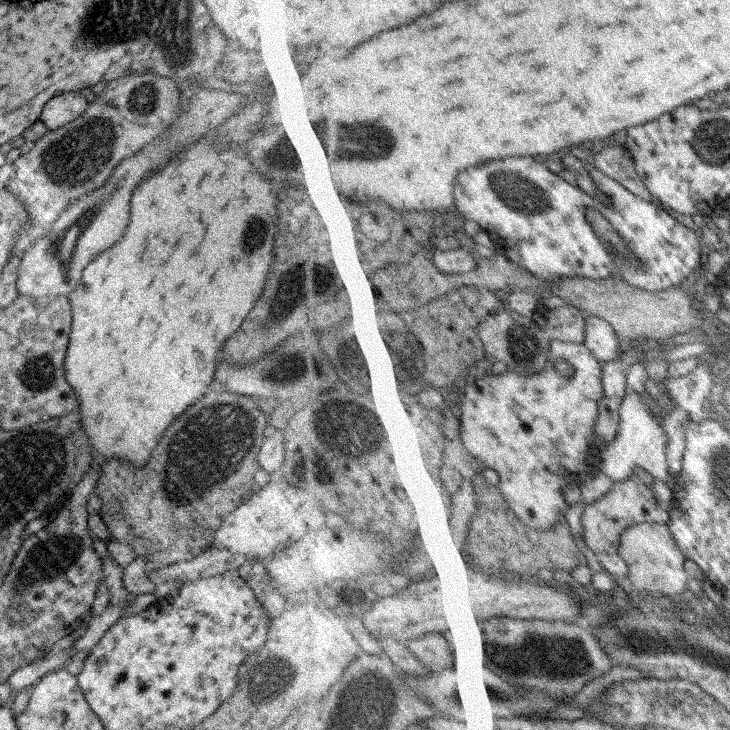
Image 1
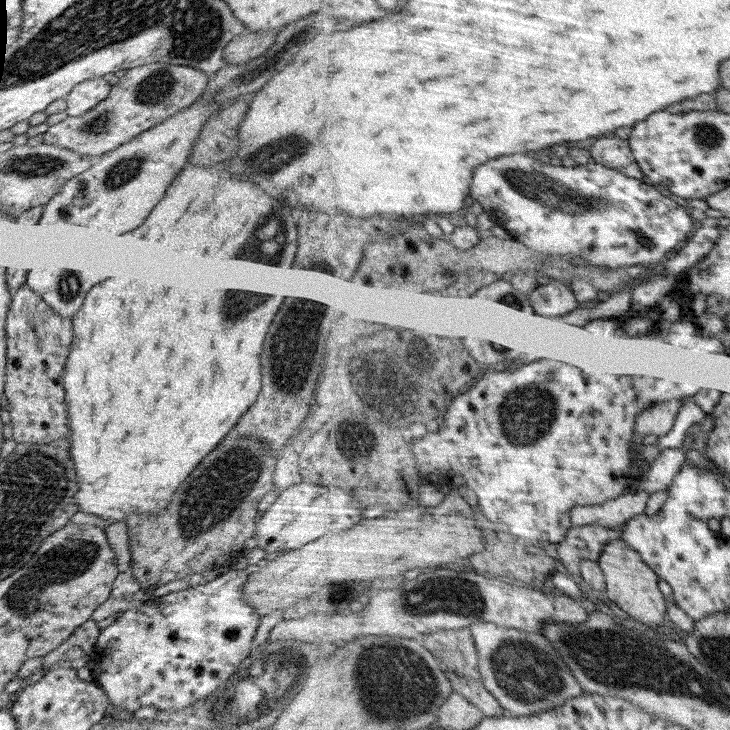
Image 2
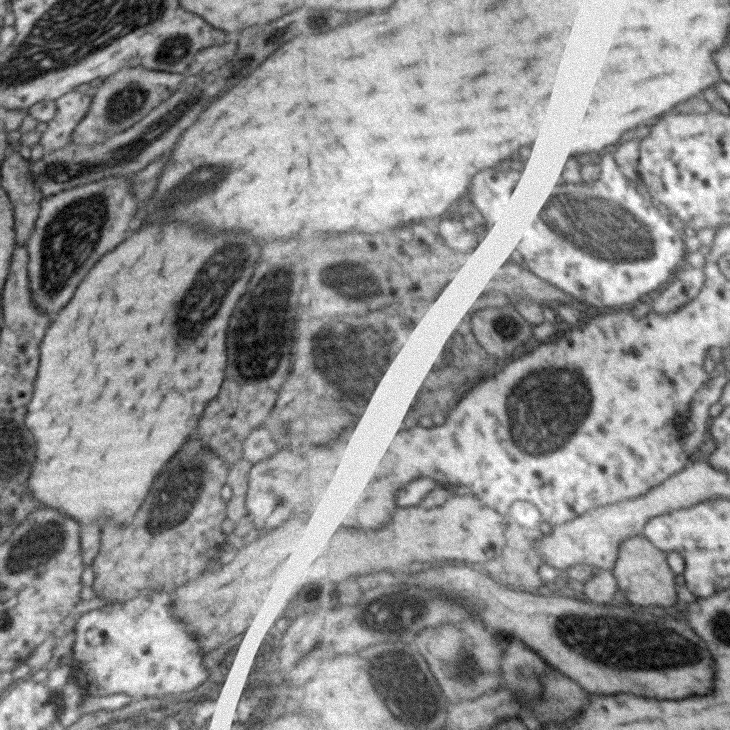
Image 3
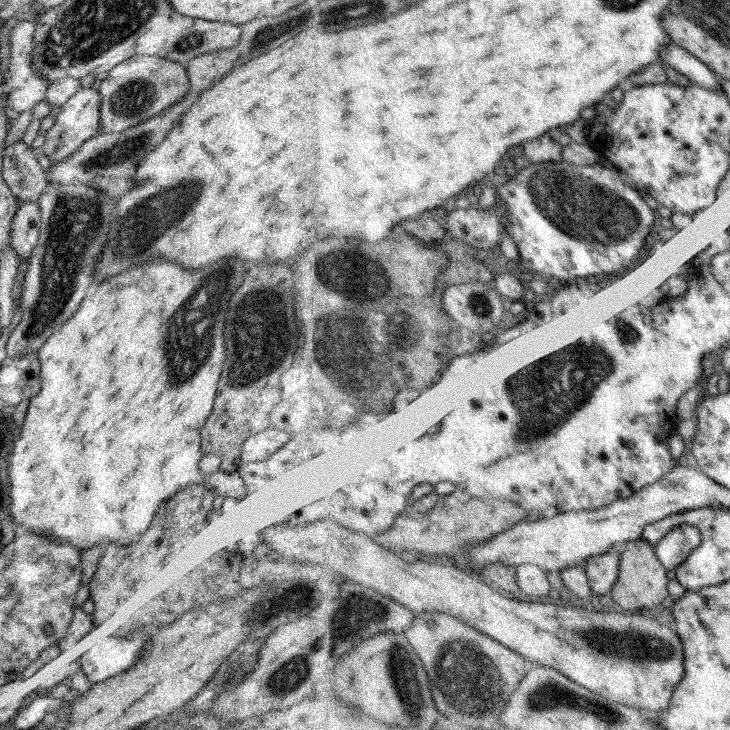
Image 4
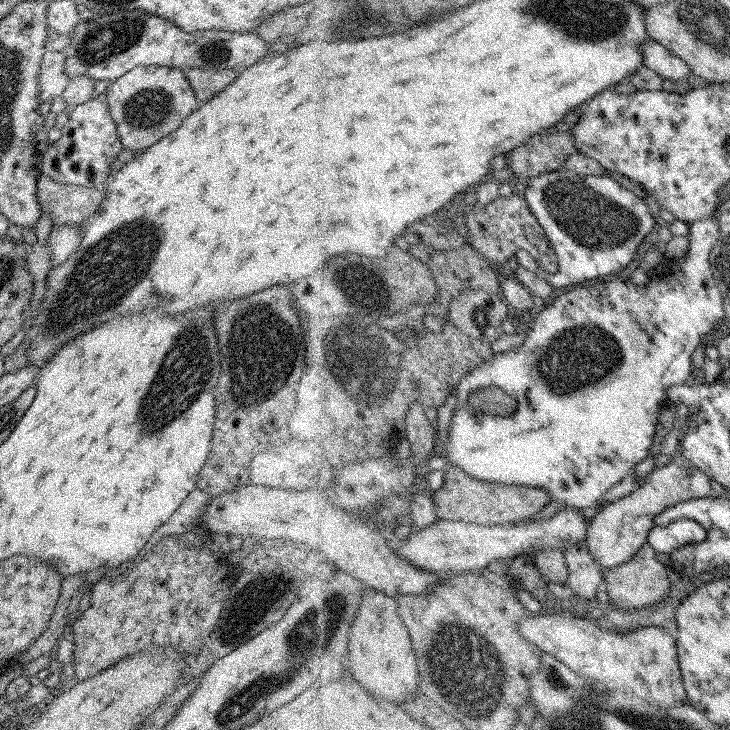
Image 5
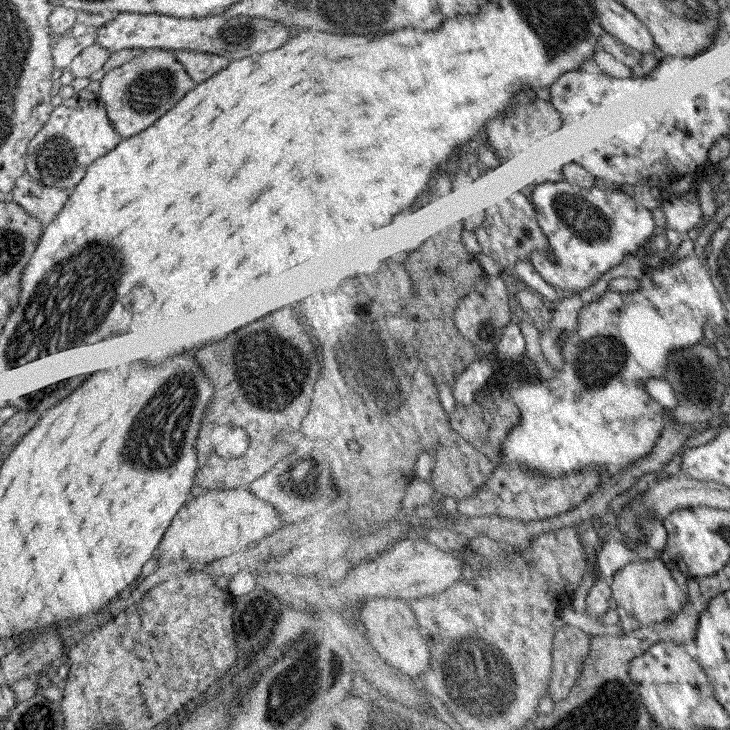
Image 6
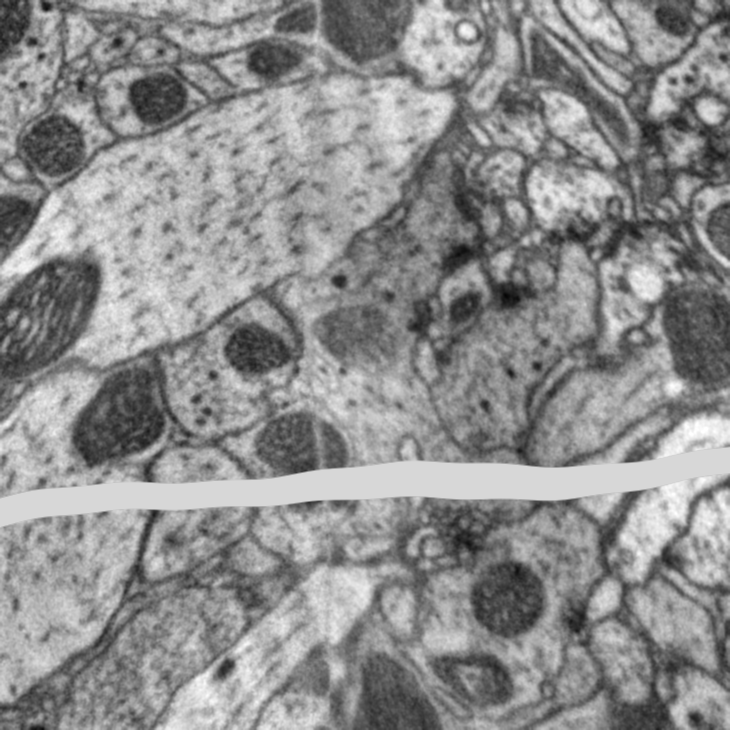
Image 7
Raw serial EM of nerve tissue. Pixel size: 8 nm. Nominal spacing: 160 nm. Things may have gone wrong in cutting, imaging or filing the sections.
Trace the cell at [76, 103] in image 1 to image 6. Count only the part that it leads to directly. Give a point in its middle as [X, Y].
[79, 131]

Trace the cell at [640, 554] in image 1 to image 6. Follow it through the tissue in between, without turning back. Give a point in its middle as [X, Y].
[648, 590]

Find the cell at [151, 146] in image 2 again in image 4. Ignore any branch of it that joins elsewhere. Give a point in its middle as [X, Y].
[76, 221]

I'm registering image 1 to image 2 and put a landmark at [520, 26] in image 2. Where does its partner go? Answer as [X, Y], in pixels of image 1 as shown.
[525, 26]

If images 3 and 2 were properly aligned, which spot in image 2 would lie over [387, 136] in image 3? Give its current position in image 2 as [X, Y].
[407, 131]

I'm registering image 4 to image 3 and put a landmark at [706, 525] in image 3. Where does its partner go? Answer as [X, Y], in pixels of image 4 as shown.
[698, 526]

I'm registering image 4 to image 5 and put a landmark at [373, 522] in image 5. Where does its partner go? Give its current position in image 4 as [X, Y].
[381, 534]

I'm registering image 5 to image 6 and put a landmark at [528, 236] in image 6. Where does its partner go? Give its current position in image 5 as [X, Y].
[524, 225]

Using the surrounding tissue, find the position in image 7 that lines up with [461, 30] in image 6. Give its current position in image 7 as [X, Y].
[462, 43]

